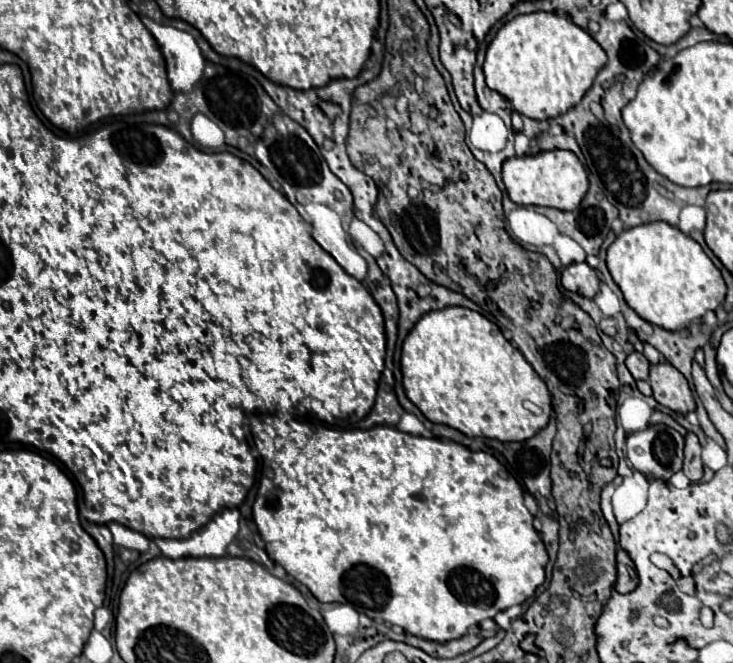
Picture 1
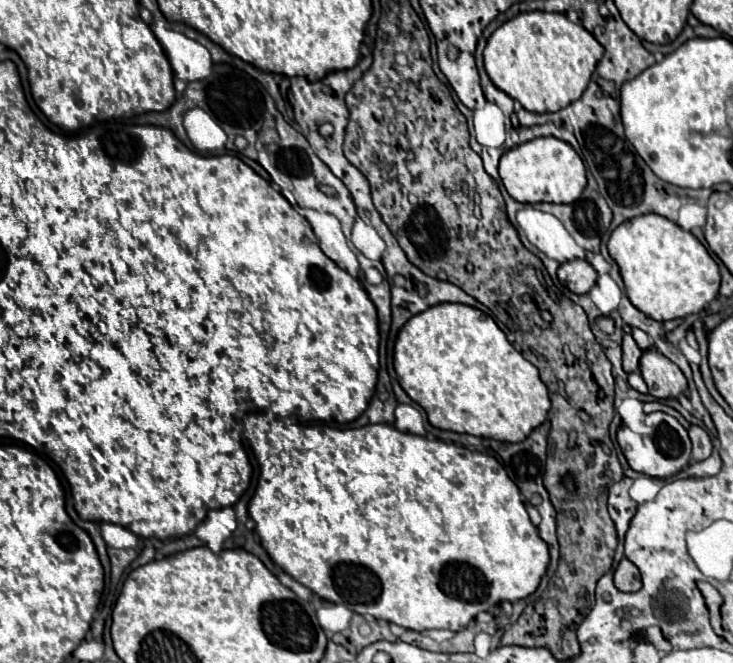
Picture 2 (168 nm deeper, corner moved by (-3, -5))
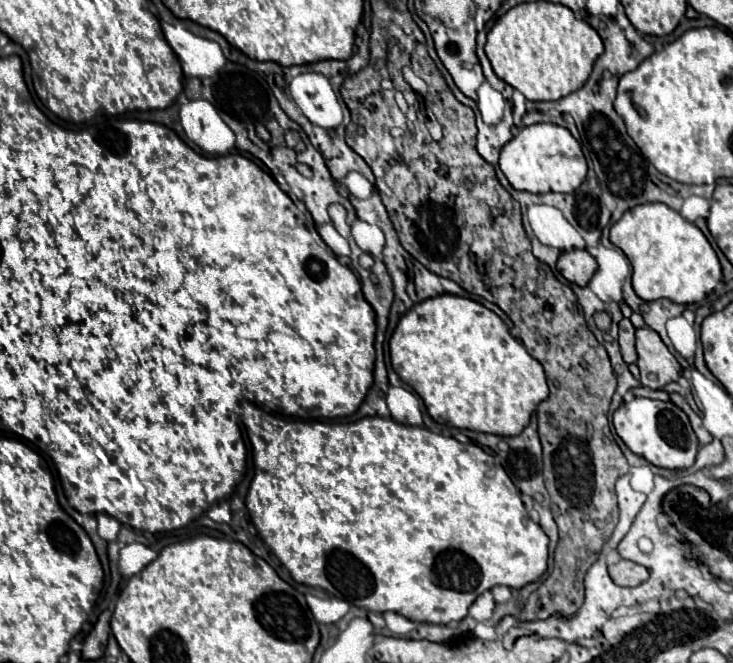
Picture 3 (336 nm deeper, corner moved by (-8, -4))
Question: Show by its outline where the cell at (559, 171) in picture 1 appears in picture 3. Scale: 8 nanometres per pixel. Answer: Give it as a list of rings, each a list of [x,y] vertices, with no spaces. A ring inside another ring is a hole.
[[[533,124],[523,128],[503,146],[499,166],[515,190],[525,190],[531,194],[571,194],[587,176],[587,162],[579,142],[569,130],[555,124]]]

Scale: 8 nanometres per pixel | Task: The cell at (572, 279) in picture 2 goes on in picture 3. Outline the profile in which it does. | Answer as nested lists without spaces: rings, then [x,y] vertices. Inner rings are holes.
[[[587,250],[563,252],[557,262],[557,270],[561,276],[577,286],[587,286],[591,276],[595,274],[595,258]]]

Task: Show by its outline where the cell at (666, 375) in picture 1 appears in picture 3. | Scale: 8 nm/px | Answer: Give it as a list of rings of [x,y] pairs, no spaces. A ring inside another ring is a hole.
[[[651,328],[637,330],[637,366],[641,370],[641,384],[653,390],[661,390],[663,386],[677,382],[683,374],[683,368],[663,344],[659,334]]]

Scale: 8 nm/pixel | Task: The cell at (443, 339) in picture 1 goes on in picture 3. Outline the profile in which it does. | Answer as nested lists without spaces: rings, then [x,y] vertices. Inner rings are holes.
[[[443,294],[415,304],[401,316],[389,340],[389,348],[393,370],[421,396],[429,416],[439,424],[489,432],[503,438],[519,436],[519,432],[523,432],[523,428],[531,422],[535,408],[549,396],[541,364],[527,354],[525,346],[517,338],[509,334],[509,328],[495,312],[471,298]]]

